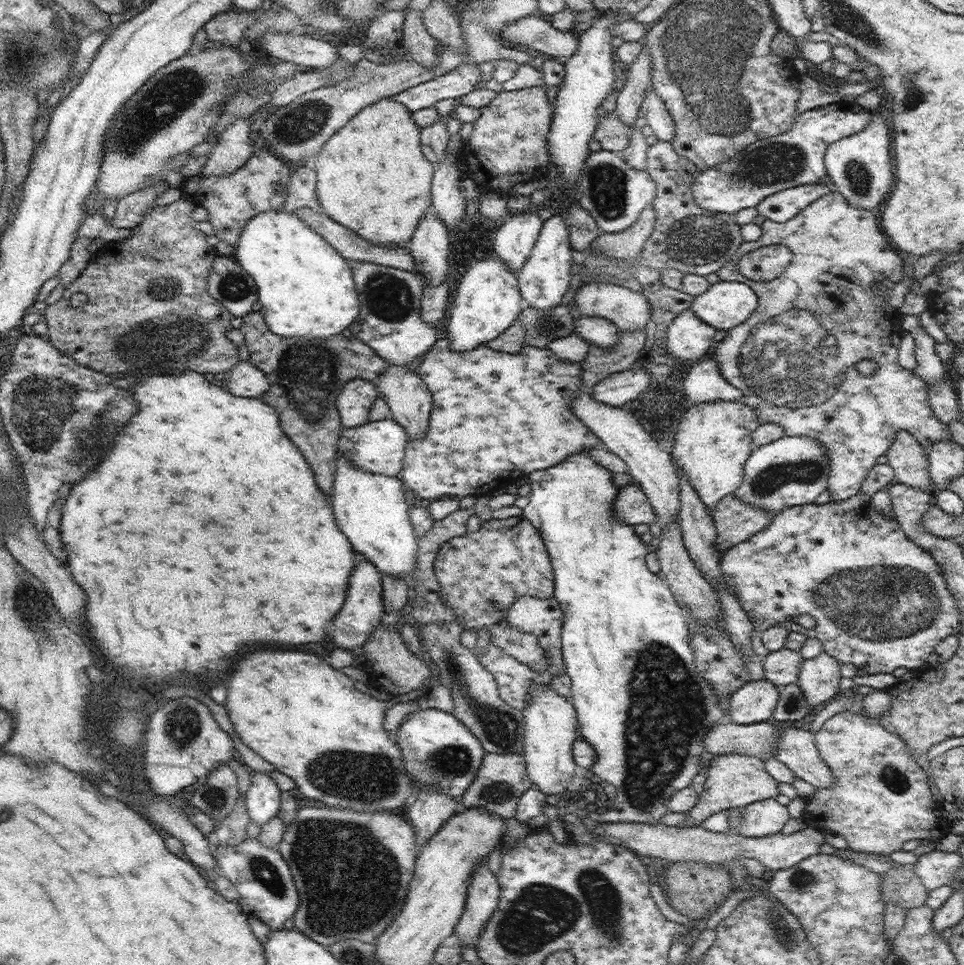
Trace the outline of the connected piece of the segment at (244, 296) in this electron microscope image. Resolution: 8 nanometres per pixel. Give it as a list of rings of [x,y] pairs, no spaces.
[[[218,254],[207,281],[210,296],[232,316],[244,316],[258,310],[258,289],[250,274],[232,256]]]

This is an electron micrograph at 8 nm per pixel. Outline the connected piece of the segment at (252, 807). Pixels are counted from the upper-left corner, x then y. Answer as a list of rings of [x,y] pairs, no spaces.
[[[254,771],[250,790],[245,796],[245,805],[251,822],[261,825],[266,824],[270,818],[276,817],[281,807],[282,793],[278,790],[276,782],[268,775],[266,771]]]

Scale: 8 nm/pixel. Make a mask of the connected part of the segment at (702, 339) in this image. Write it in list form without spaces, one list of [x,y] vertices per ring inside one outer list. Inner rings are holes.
[[[686,308],[669,326],[667,351],[678,361],[702,360],[714,342],[716,331],[714,327],[698,320],[690,308]]]

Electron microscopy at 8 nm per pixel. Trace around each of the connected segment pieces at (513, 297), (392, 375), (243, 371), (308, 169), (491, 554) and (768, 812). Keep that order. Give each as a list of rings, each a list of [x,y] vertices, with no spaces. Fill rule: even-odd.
[[[486,258],[472,264],[462,276],[447,328],[447,338],[455,351],[472,351],[473,348],[494,340],[512,326],[523,312],[524,302],[516,280],[517,274],[504,267],[506,264],[502,264],[502,260]]]
[[[387,364],[386,372],[382,374],[382,378],[379,378],[375,385],[377,386],[377,390],[379,390],[385,398],[391,412],[391,417],[407,430],[409,438],[422,438],[426,434],[429,425],[430,415],[433,409],[433,396],[426,386],[426,383],[422,382],[422,378],[418,376],[417,372],[412,372],[412,370],[408,368],[408,365]]]
[[[239,359],[239,363],[233,367],[223,383],[231,395],[261,398],[270,388],[264,372],[255,368],[249,360]]]
[[[312,164],[294,165],[290,178],[285,209],[290,214],[297,214],[303,207],[319,213],[324,212],[316,194],[317,174]]]
[[[512,516],[512,518],[482,521],[479,530],[466,531],[463,535],[445,542],[439,548],[434,564],[435,575],[440,585],[439,595],[454,610],[455,618],[464,629],[475,628],[478,631],[481,628],[487,628],[491,642],[521,662],[527,670],[540,672],[549,667],[549,660],[545,656],[538,637],[532,633],[522,632],[519,628],[511,627],[504,614],[504,609],[514,604],[514,601],[521,596],[535,596],[542,600],[554,596],[555,574],[551,558],[541,534],[529,520],[523,516]],[[494,604],[499,604],[502,609],[495,609]]]
[[[772,798],[760,800],[744,807],[739,834],[762,837],[780,833],[790,818],[787,806],[782,806]]]

